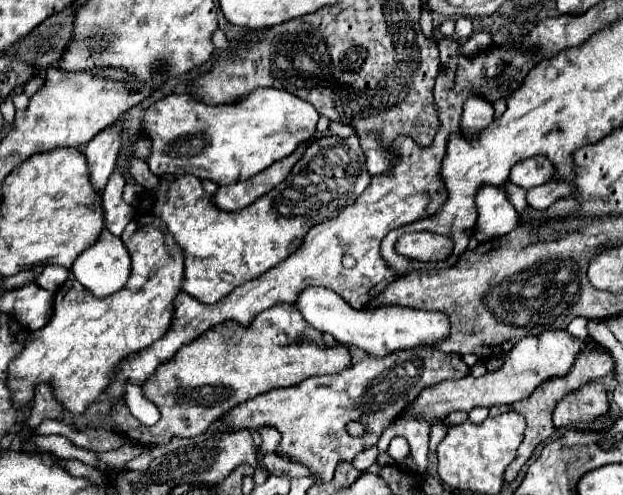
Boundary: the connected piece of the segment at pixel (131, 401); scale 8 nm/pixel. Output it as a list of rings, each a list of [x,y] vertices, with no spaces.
[[[126,382],[126,406],[136,420],[144,426],[152,426],[160,420],[160,410],[142,396],[140,386]]]

